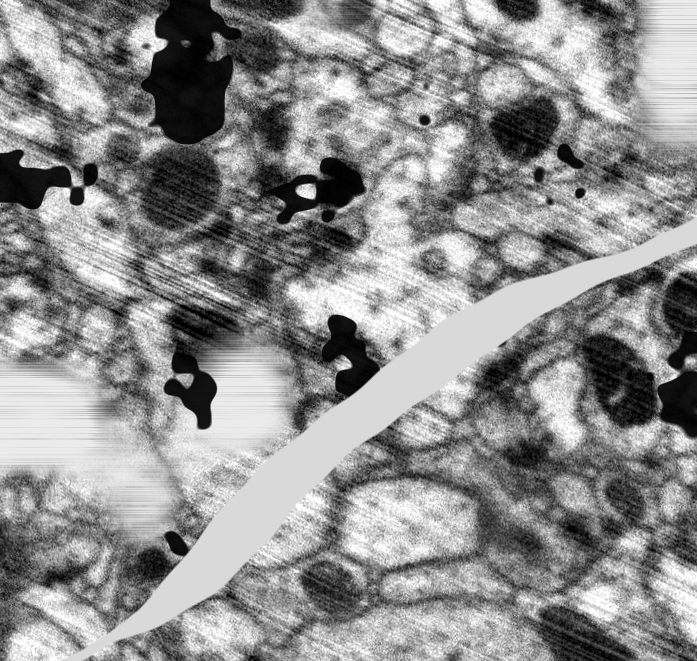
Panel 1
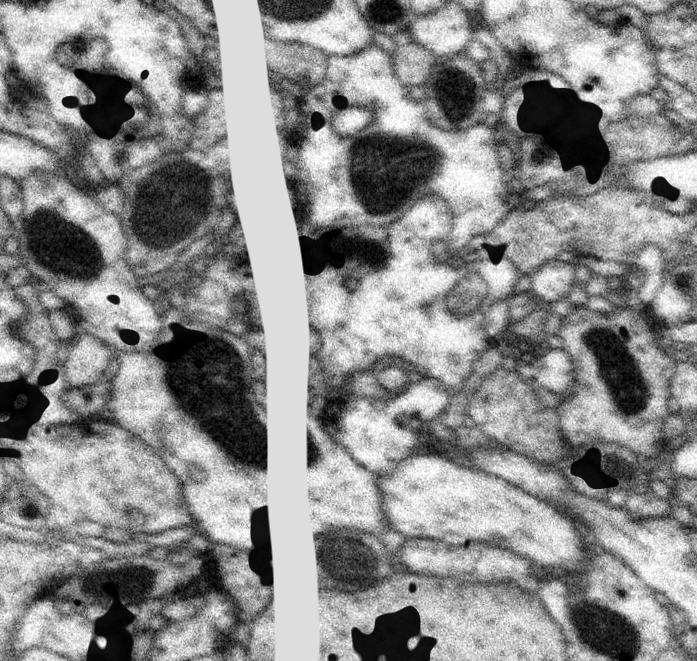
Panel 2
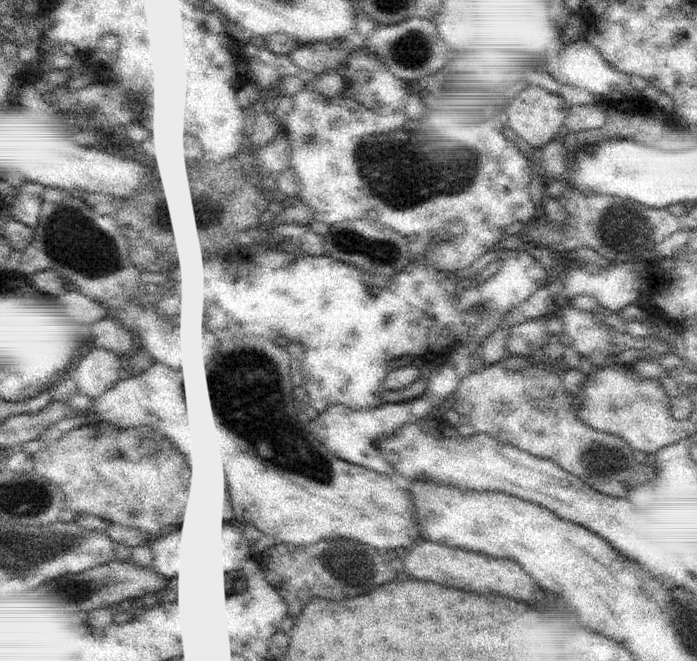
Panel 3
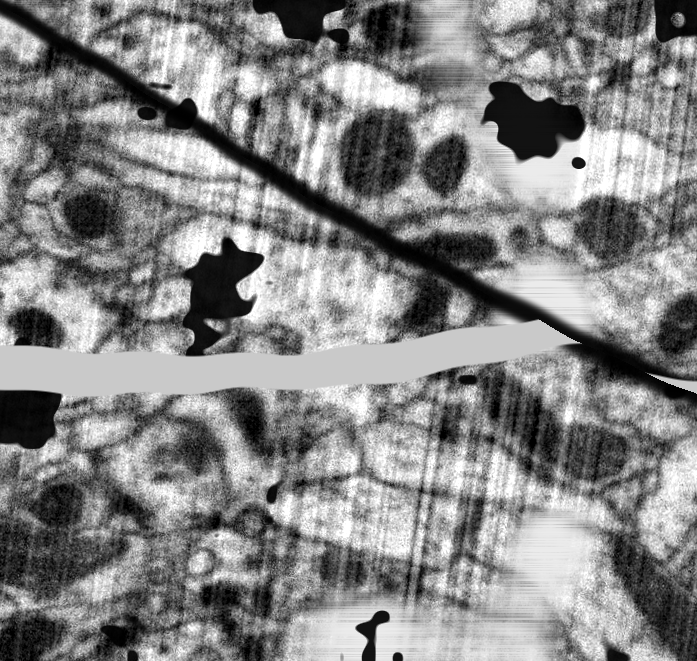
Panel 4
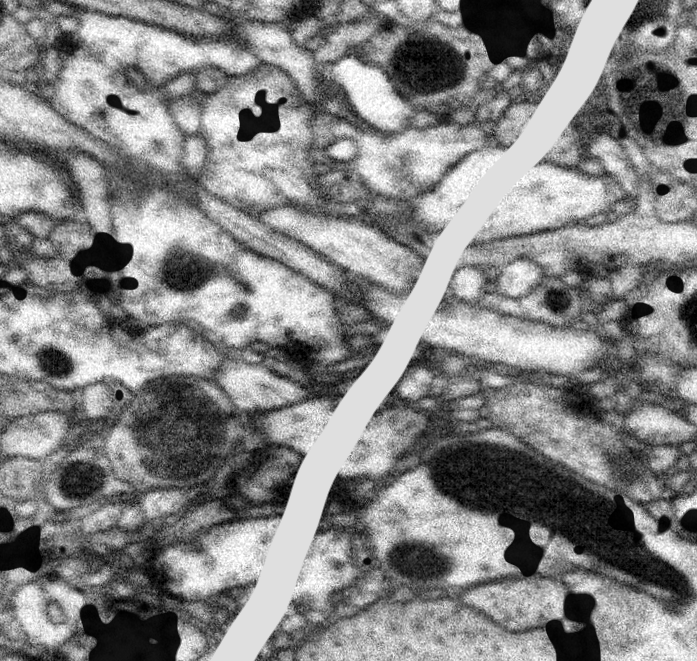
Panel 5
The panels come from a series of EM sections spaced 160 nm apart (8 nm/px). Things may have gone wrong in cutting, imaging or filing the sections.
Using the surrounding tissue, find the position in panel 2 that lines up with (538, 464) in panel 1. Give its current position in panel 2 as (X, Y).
(540, 447)

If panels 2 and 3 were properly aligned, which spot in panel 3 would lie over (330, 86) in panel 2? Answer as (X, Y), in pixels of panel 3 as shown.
(323, 87)

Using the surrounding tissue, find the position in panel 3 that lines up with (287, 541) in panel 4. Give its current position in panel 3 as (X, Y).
(297, 534)

